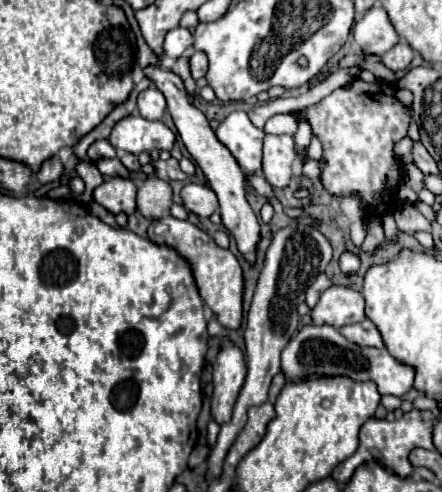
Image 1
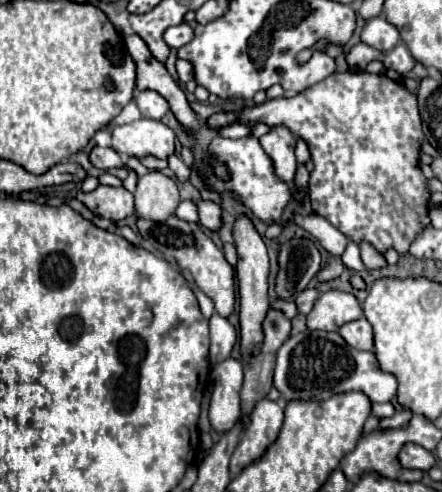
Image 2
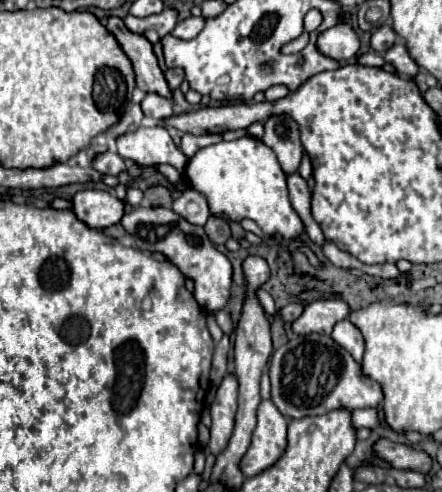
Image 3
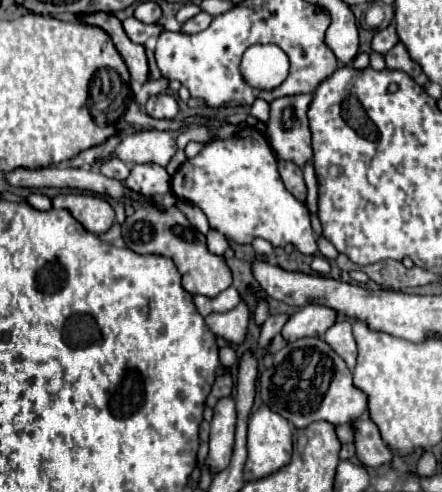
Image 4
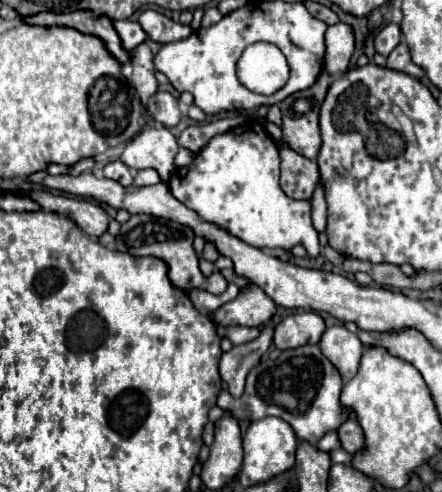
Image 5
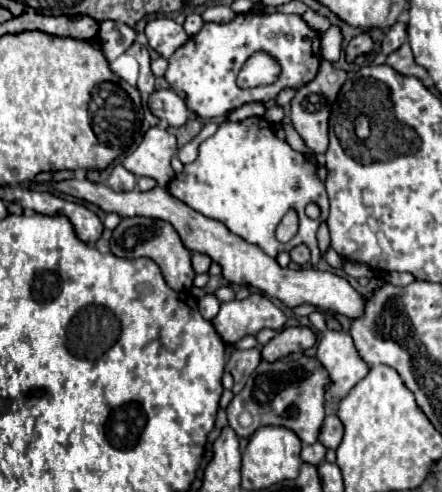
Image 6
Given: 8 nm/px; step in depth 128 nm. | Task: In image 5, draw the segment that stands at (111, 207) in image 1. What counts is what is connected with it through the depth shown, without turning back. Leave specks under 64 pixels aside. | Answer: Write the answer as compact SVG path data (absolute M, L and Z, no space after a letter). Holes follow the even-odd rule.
M28 192L30 198L40 202L44 210L52 210L74 220L88 236L102 236L108 230L108 214L102 206L70 196L56 196L52 192Z

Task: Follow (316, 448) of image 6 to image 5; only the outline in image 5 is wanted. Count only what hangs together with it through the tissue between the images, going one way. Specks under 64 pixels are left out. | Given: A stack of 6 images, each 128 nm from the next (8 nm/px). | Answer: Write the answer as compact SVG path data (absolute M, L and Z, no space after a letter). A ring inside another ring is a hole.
M328 432L328 436L324 436L324 438L318 442L318 448L324 450L324 452L336 450L336 448L340 448L340 438L336 436L336 432Z

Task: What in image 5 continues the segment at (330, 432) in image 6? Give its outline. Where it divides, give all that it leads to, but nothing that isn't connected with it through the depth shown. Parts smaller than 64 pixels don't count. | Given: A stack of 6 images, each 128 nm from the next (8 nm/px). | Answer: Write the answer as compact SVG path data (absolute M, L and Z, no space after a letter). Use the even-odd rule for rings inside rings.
M354 414L338 428L338 434L340 434L342 448L346 452L356 454L356 452L360 452L364 448L364 432L360 432L360 424L358 424Z

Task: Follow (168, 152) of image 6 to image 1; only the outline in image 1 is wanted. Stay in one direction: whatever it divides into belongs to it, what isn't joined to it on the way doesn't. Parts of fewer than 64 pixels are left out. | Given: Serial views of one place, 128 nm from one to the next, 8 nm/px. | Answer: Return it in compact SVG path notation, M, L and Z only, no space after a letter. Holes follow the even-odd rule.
M128 114L112 128L112 134L108 140L114 148L140 154L140 152L150 152L154 148L172 150L176 136L160 120L150 122L142 116Z

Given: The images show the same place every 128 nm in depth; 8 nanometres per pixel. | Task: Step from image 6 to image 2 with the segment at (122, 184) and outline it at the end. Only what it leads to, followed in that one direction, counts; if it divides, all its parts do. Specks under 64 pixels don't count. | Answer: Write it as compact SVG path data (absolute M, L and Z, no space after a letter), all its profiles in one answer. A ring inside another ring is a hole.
M94 146L90 152L90 162L100 168L100 170L110 170L110 168L120 168L122 160L114 148L100 148Z

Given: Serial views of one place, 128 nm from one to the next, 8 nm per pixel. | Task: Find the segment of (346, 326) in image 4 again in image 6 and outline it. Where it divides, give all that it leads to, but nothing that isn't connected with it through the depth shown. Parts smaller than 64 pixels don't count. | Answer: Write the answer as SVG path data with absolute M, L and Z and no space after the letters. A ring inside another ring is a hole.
M342 330L324 332L322 340L318 342L316 358L324 364L332 378L326 400L338 402L368 374L368 364L356 352L352 336Z

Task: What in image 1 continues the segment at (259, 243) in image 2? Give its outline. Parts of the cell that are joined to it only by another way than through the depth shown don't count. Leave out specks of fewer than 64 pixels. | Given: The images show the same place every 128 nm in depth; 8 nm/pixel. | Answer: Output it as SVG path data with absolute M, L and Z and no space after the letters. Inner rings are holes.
M148 66L144 68L144 74L154 82L154 86L166 96L168 102L168 110L172 114L172 120L178 128L178 134L186 146L186 150L192 154L192 158L196 160L196 164L202 168L210 188L216 192L218 202L220 202L220 214L222 214L222 224L228 228L230 234L234 234L240 252L248 258L254 260L254 250L256 250L256 242L260 238L260 226L258 220L244 196L244 184L246 184L246 176L240 168L240 164L236 162L236 158L228 152L228 148L224 148L224 144L220 144L220 140L216 138L214 130L208 124L208 118L188 100L188 94L184 90L184 82L178 74L170 72L170 70L160 70L156 66Z

